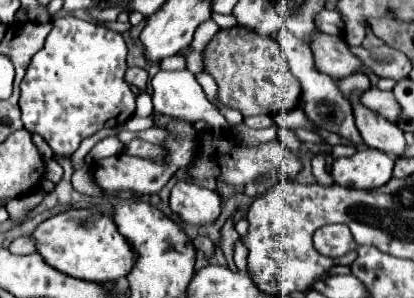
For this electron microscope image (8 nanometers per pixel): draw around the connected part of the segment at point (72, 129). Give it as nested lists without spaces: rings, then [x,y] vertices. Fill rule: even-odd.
[[[75,16],[55,18],[53,30],[49,32],[45,46],[31,58],[27,74],[21,82],[19,108],[25,128],[33,134],[43,136],[57,156],[71,156],[79,148],[81,140],[105,128],[107,120],[123,124],[135,114],[137,96],[125,82],[125,72],[127,72],[127,44],[121,34]],[[51,72],[59,72],[59,84],[55,84]]]

